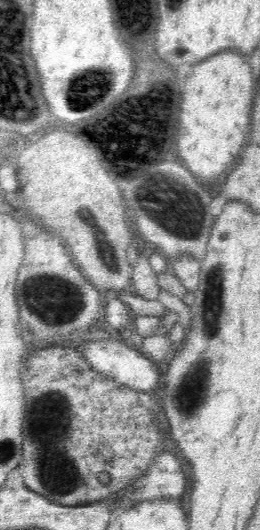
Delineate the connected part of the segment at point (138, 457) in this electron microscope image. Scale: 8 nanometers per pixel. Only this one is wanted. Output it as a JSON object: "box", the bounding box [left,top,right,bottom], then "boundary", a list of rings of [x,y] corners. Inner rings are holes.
{"box":[20,345,164,506],"boundary":[[[72,345],[49,346],[35,352],[29,351],[25,357],[23,368],[21,369],[21,379],[25,388],[26,397],[24,421],[22,424],[22,458],[24,460],[20,466],[21,474],[23,474],[23,482],[28,489],[48,498],[51,502],[65,506],[75,506],[87,505],[89,502],[93,503],[94,501],[108,498],[115,490],[125,488],[127,484],[131,484],[133,478],[141,476],[141,474],[147,470],[147,466],[154,462],[156,455],[164,452],[161,436],[159,436],[155,424],[151,424],[151,416],[149,416],[147,408],[141,406],[141,402],[139,402],[139,398],[137,398],[137,391],[105,379],[104,374],[93,370],[89,363],[85,362],[83,358],[80,358],[78,350],[74,350]],[[101,472],[107,472],[107,474],[109,474],[109,481],[107,483],[103,483],[99,480],[99,474],[101,474]]]}

